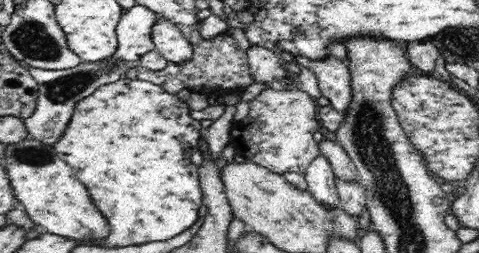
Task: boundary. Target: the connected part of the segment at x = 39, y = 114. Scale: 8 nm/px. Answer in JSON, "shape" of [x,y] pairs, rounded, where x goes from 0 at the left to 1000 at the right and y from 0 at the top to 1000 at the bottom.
{"shape":[[[234,229],[213,233],[209,241],[169,245],[161,261],[127,277],[92,277],[73,265],[61,265],[65,300],[79,324],[79,383],[71,447],[48,474],[56,526],[67,534],[69,549],[79,553],[92,573],[111,577],[134,510],[142,502],[150,462],[159,399],[175,391],[175,375],[188,375],[200,360],[203,344],[238,328],[251,308],[259,308],[263,281],[280,257],[255,233],[240,245]]]}

